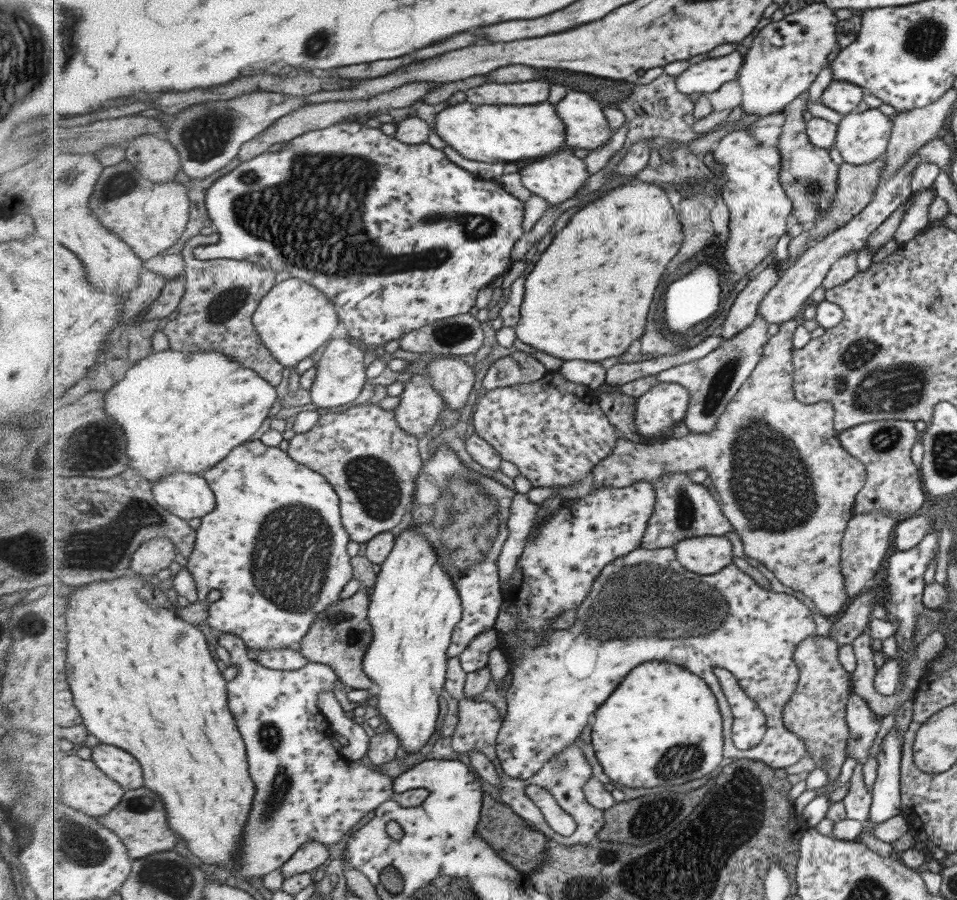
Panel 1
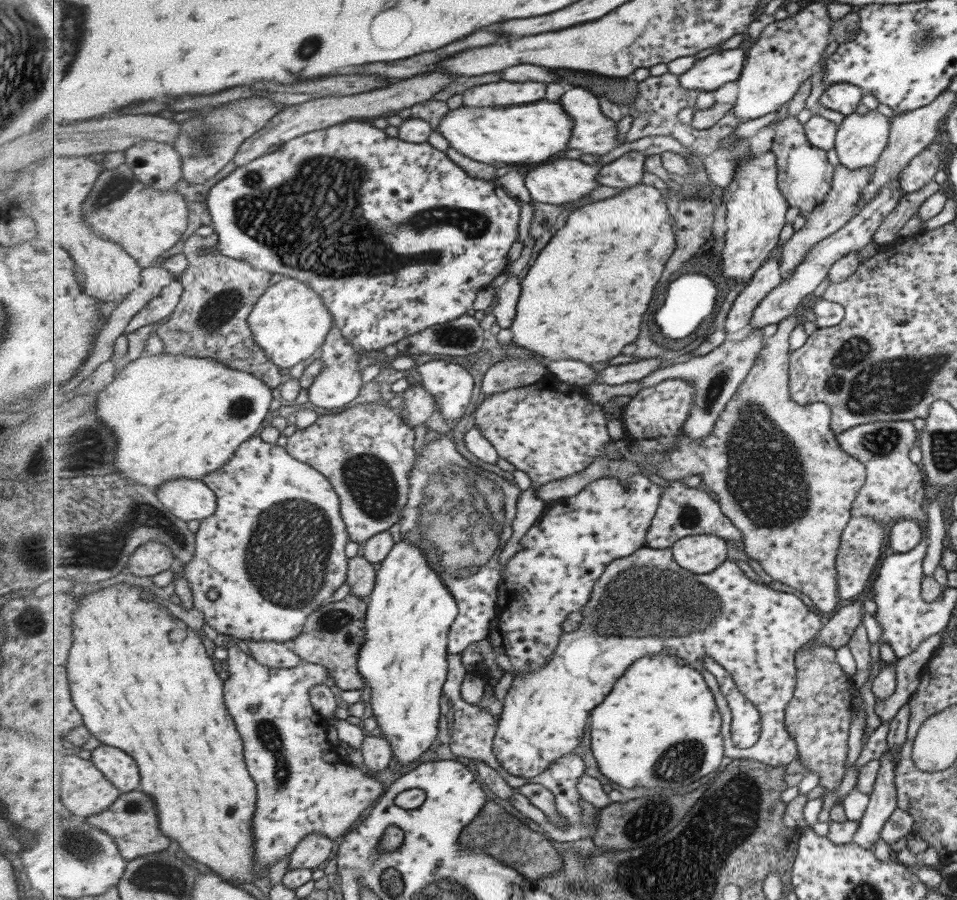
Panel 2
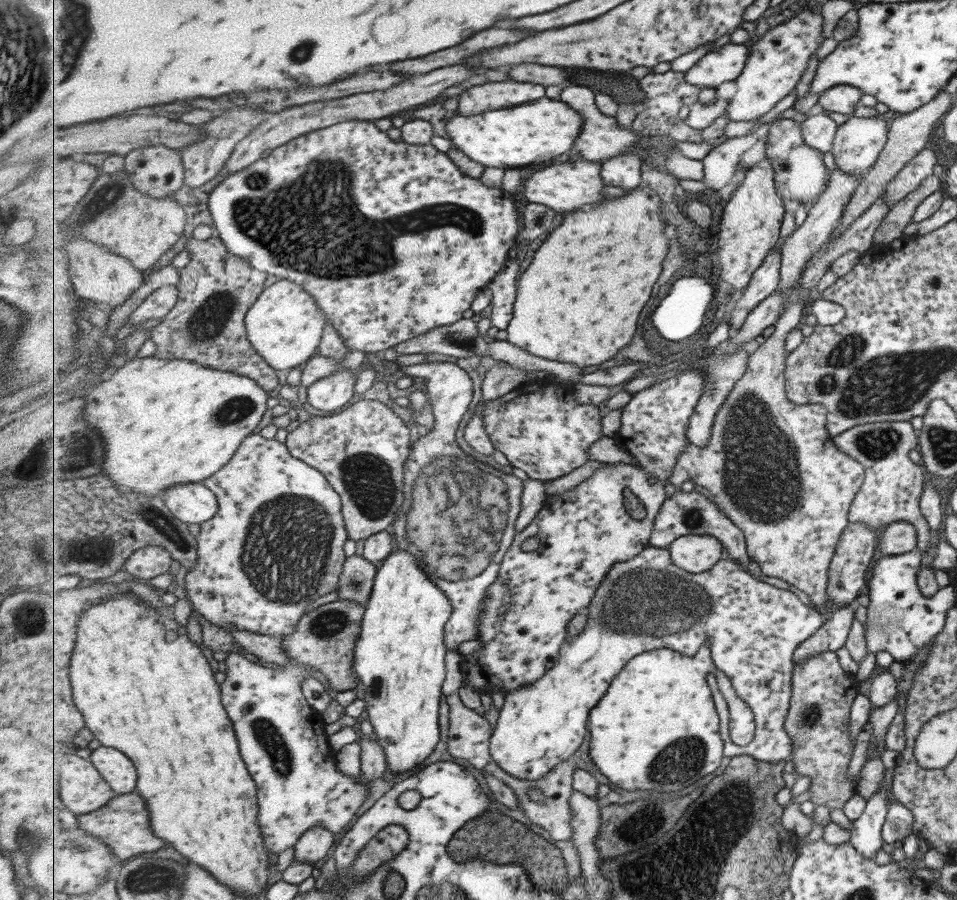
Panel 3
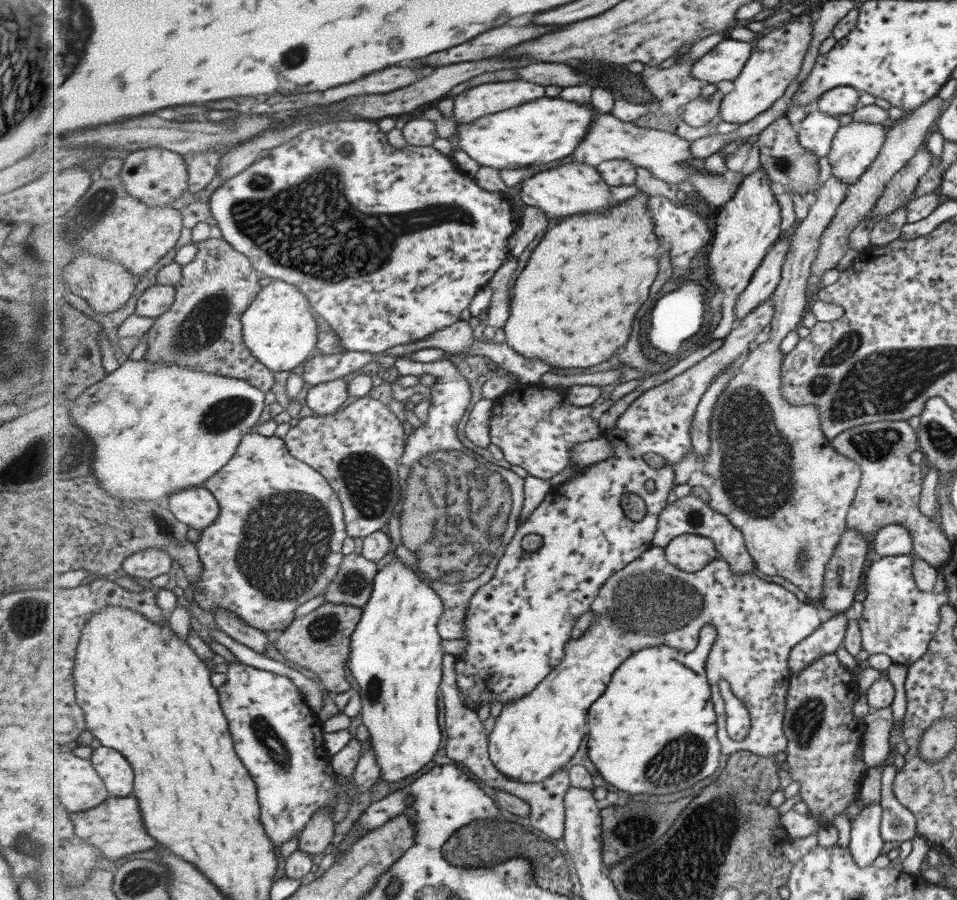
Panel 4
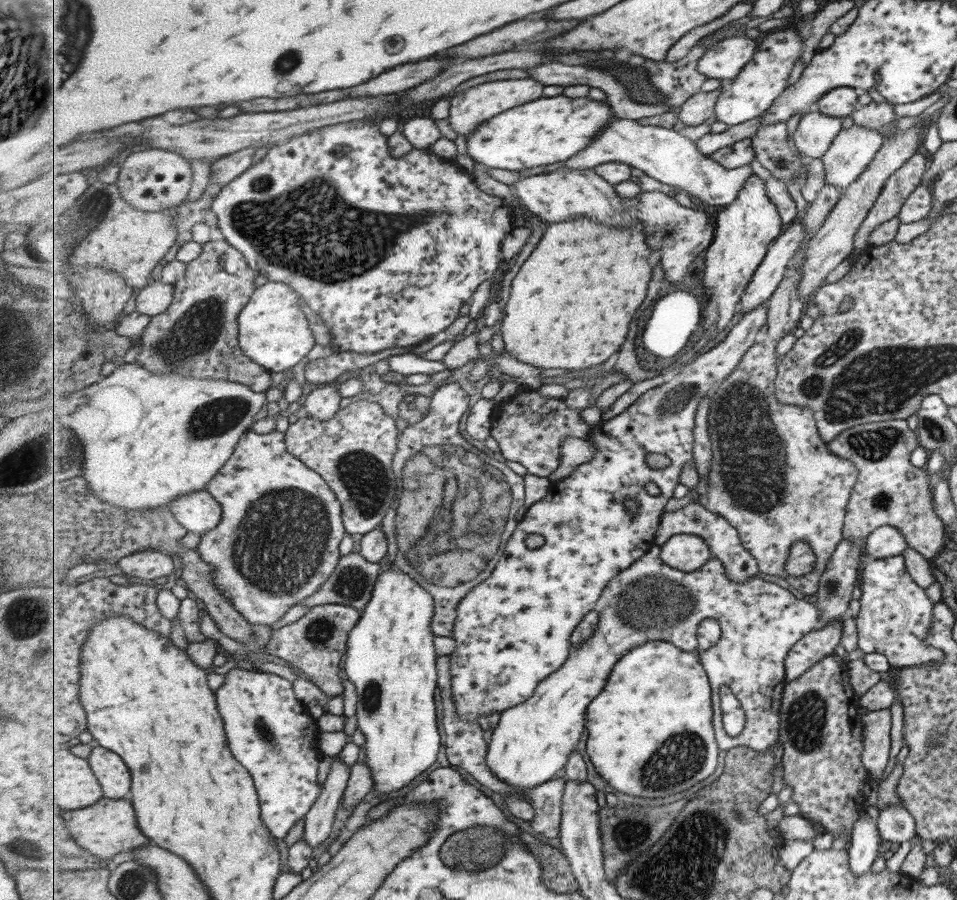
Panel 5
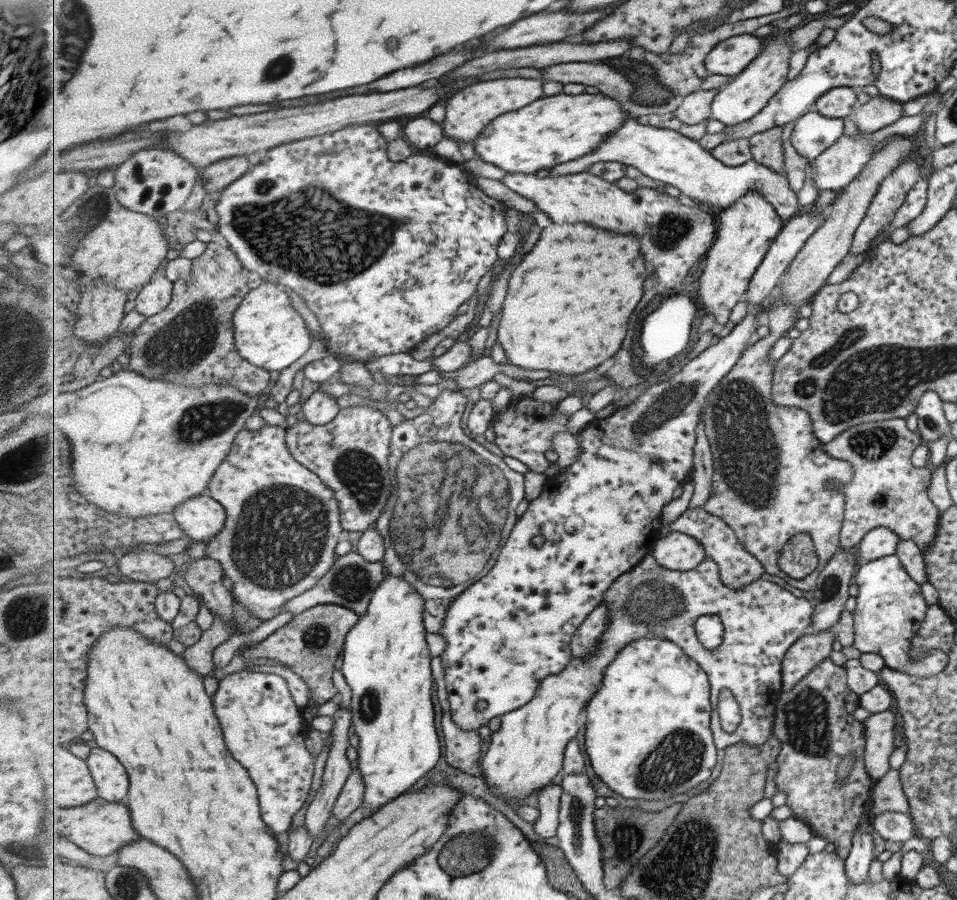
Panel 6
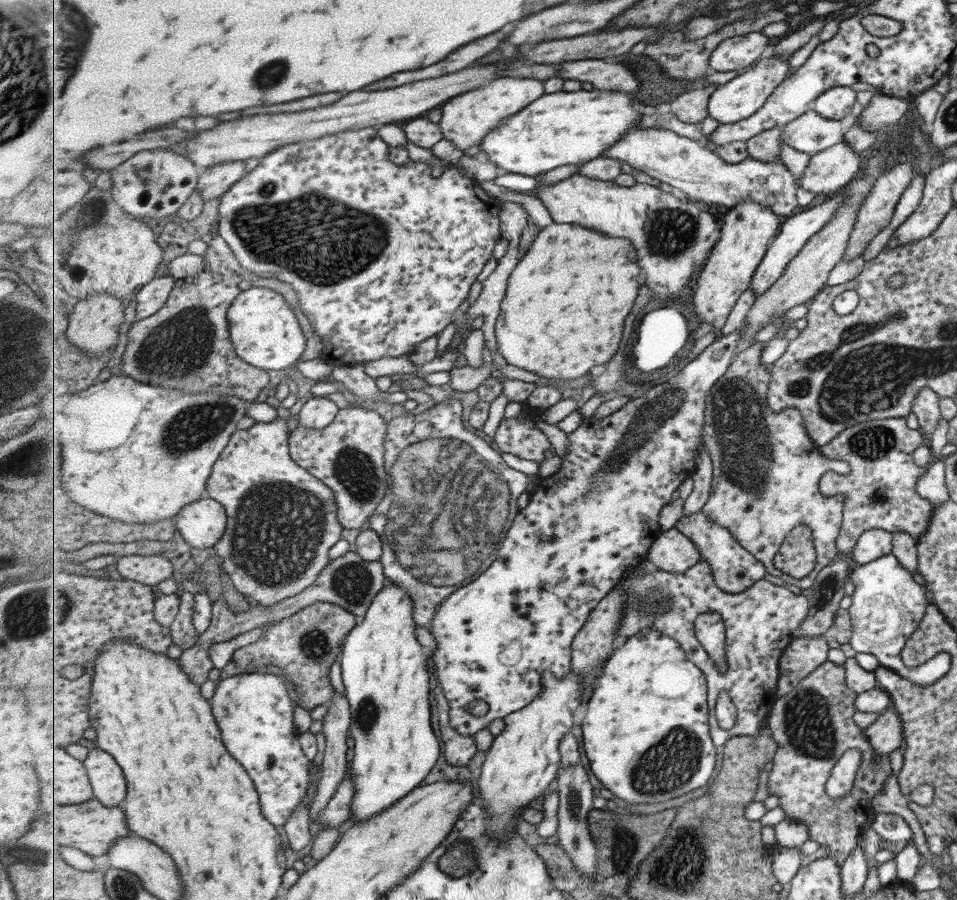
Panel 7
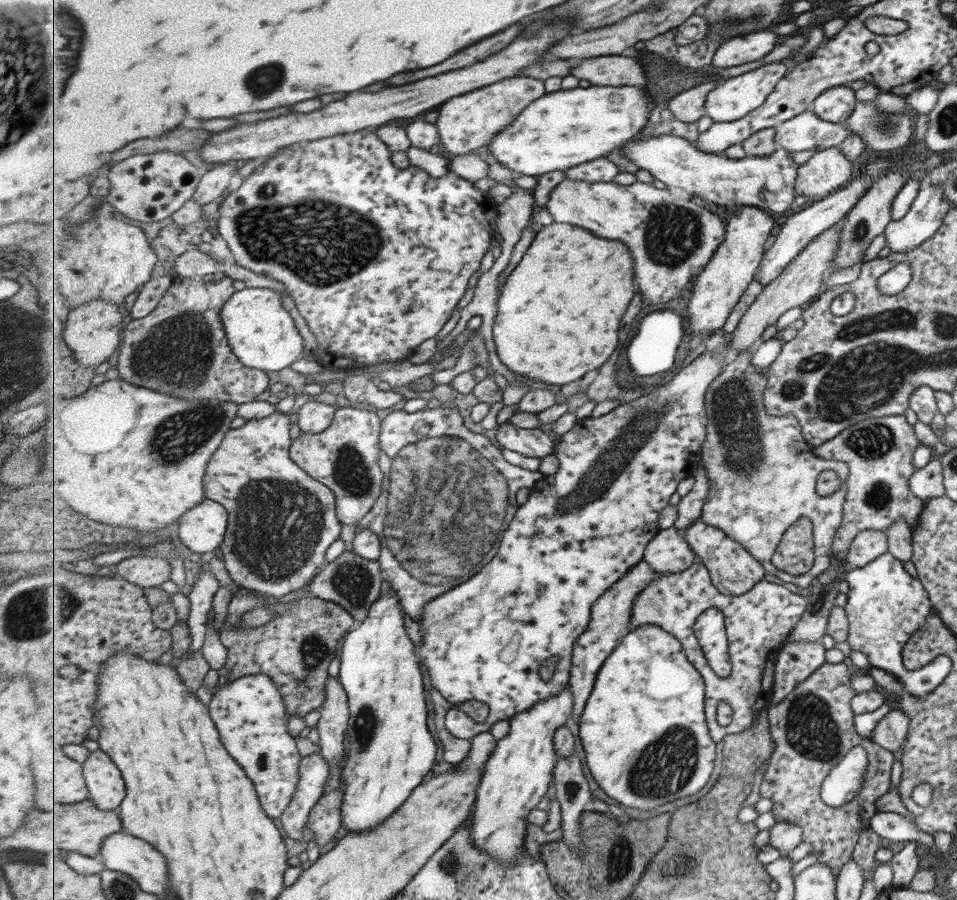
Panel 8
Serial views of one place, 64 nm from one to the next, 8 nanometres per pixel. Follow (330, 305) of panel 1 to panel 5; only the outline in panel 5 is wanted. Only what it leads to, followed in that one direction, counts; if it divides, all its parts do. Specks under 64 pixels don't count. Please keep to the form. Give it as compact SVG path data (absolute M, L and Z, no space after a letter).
M269 280L251 296L240 315L239 345L254 362L273 373L289 372L293 366L302 363L317 344L302 300L299 292L287 283Z

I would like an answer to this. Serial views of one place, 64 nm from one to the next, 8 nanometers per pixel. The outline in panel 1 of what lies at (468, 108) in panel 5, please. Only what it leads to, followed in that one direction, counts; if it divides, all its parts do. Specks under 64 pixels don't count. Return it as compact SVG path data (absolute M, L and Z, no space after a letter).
M519 82L519 84L483 84L467 92L469 102L475 104L539 104L551 94L547 82Z

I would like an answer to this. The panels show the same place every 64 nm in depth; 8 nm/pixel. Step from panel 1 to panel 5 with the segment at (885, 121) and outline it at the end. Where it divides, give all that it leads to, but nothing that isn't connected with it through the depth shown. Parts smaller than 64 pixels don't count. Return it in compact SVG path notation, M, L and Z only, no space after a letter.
M855 124L842 129L821 157L824 184L842 190L853 184L866 170L886 135L881 130Z

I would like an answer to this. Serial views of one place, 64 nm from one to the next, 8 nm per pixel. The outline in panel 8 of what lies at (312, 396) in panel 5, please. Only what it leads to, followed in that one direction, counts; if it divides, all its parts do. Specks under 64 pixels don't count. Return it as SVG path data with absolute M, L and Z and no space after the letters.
M309 401L298 411L298 426L301 431L310 434L324 432L334 422L337 409L334 404Z

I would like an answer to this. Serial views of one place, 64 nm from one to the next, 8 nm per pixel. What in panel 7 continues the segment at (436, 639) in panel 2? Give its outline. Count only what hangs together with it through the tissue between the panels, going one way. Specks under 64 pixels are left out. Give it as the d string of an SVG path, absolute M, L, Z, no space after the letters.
M388 581L342 644L339 662L350 711L353 713L349 736L354 740L352 749L355 758L350 761L349 778L352 778L358 789L352 807L354 817L351 817L355 824L382 814L406 798L415 786L419 786L431 774L437 760L441 758L441 742L431 722L431 688L434 678L427 668L430 661L425 656L423 644L417 640L417 625L415 601L411 593L405 587Z

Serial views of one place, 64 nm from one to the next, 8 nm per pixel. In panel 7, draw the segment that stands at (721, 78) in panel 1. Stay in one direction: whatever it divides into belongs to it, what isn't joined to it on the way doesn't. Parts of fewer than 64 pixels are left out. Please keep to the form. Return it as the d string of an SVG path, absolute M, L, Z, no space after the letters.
M760 31L728 38L721 42L711 55L712 71L733 72L733 70L735 70L740 73L743 68L747 68L747 66L758 62L763 55L770 51L769 38L761 34Z

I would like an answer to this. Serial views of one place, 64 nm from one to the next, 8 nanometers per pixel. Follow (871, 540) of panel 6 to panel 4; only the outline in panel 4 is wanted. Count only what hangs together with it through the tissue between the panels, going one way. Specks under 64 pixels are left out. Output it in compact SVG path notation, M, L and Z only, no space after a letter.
M888 524L878 528L873 536L873 549L883 557L909 554L911 535L905 526Z

